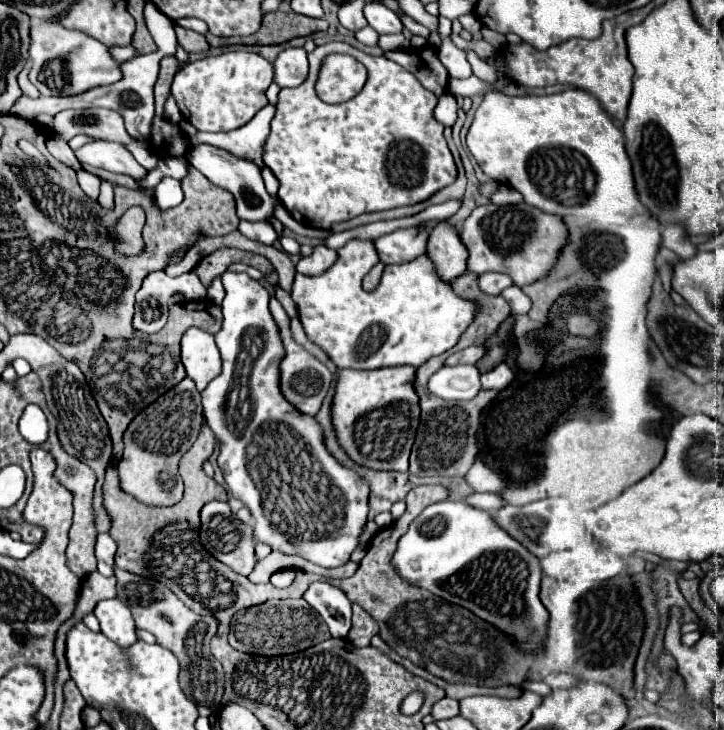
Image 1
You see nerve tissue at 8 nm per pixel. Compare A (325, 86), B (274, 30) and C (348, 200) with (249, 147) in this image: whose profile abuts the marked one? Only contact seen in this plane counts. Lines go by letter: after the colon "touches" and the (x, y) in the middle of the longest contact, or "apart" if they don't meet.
A: apart
B: apart
C: touches (267, 137)

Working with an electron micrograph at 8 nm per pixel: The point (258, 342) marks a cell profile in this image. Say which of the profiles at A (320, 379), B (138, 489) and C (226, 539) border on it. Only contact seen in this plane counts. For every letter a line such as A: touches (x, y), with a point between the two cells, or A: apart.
A: touches (280, 361)
B: touches (202, 406)
C: touches (252, 534)

